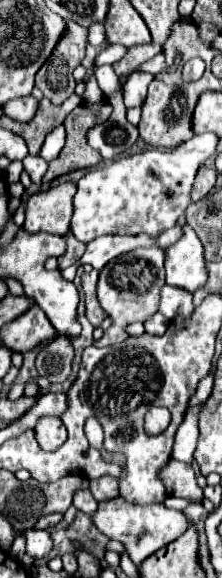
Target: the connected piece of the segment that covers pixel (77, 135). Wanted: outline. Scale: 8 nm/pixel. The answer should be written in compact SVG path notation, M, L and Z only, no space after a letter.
M108 101L88 105L78 105L64 121L66 127L66 145L64 145L59 157L49 163L48 170L42 182L50 183L59 176L66 175L76 169L94 167L102 161L102 157L88 145L86 133L94 127L106 121L112 113L112 107Z

